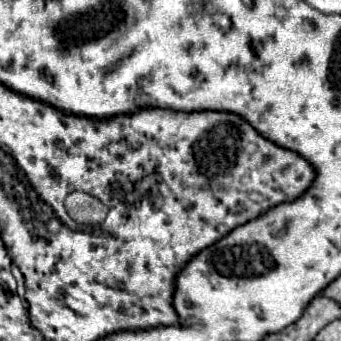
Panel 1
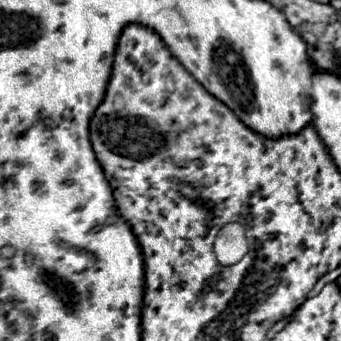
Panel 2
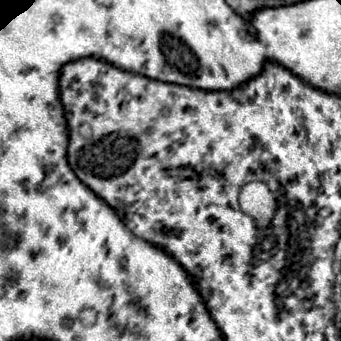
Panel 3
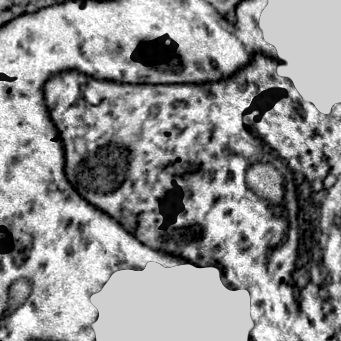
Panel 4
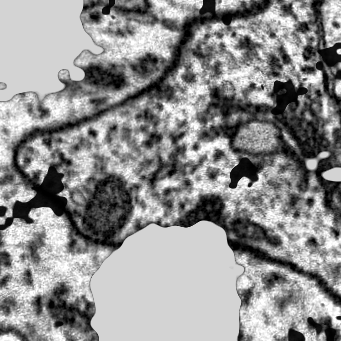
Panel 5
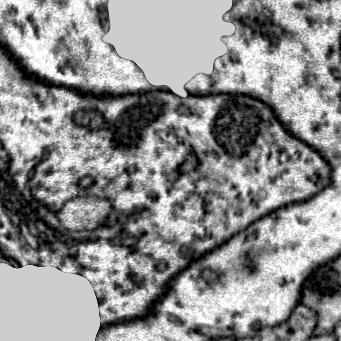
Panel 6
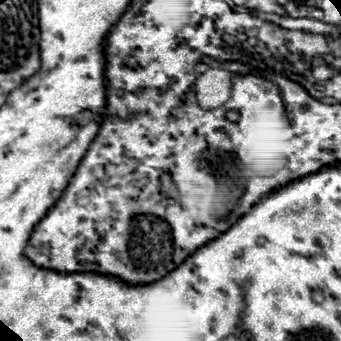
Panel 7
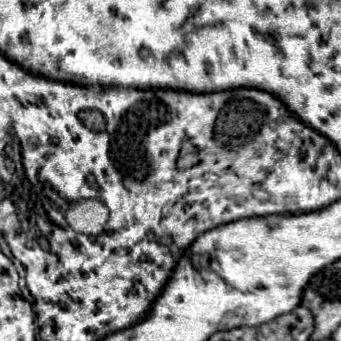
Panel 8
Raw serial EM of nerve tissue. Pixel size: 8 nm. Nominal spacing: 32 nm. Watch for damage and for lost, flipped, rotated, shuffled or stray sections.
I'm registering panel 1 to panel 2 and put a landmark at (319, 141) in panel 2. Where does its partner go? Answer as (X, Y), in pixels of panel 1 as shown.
(155, 323)

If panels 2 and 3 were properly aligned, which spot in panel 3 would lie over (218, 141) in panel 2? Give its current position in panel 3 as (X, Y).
(187, 117)

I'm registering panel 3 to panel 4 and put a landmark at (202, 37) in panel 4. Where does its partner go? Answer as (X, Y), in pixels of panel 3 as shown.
(216, 41)

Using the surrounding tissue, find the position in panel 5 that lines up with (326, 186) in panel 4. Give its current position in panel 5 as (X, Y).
(316, 113)

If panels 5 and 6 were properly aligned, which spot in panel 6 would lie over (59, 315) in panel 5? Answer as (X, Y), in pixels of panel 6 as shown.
(269, 22)

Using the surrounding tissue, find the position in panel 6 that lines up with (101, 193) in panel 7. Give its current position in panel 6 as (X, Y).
(247, 191)

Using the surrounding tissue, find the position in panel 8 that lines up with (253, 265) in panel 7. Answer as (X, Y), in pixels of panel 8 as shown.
(161, 39)

